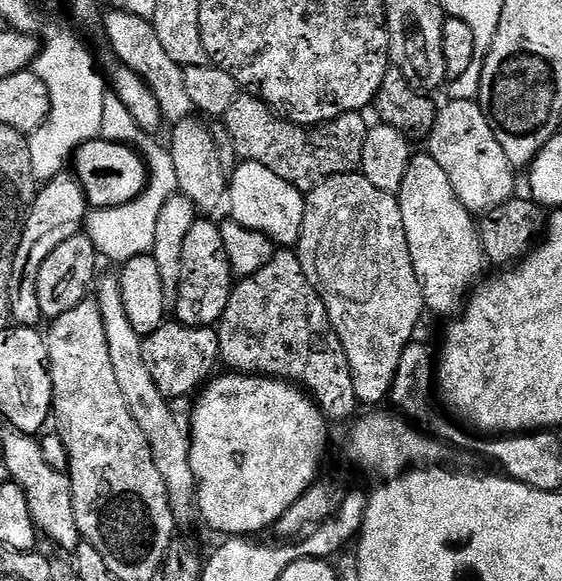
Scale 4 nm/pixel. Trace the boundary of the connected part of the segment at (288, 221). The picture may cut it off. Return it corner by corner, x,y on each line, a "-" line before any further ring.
241,160
236,164
233,175
227,178
228,217
243,228
265,234
278,247
296,247
302,227
303,194
297,191
300,189
294,183
275,176
271,168
263,168
263,164
258,162

